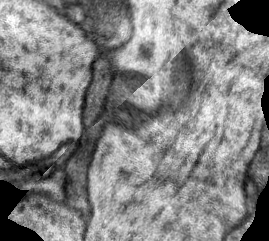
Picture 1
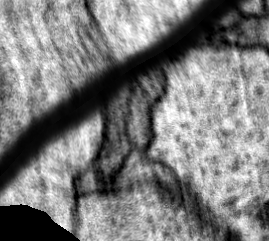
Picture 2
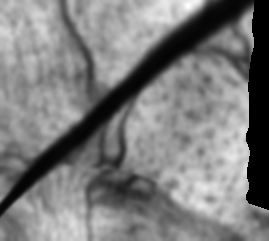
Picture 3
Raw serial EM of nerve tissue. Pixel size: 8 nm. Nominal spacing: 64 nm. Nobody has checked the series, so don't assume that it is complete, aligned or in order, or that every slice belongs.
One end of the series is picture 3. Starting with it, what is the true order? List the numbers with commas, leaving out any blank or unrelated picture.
3, 2, 1

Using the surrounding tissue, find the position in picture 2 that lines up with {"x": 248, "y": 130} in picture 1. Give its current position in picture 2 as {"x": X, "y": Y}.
{"x": 6, "y": 83}

